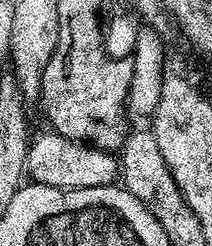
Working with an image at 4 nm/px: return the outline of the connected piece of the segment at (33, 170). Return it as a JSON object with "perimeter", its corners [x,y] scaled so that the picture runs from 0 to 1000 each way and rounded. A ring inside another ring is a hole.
{"perimeter":[[[212,528],[198,553],[151,557],[118,646],[132,728],[165,748],[264,764],[500,764],[547,752],[571,711],[557,638],[481,602],[443,602],[354,569],[297,561],[274,537]]]}

